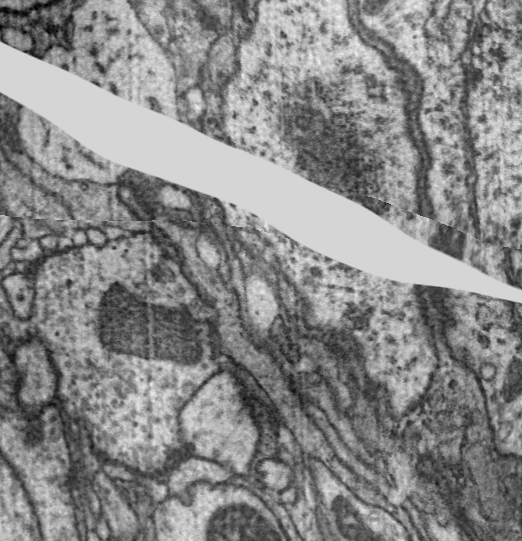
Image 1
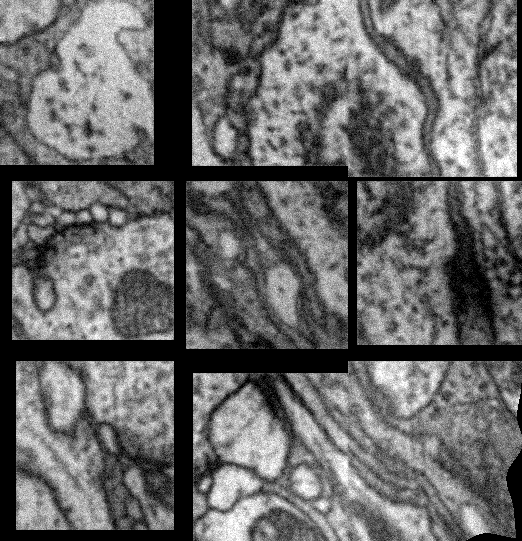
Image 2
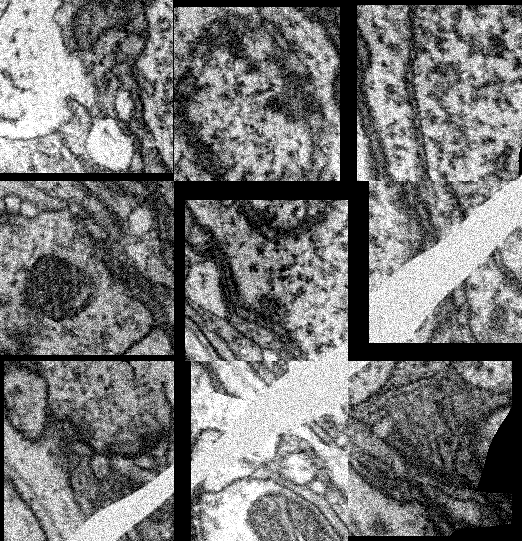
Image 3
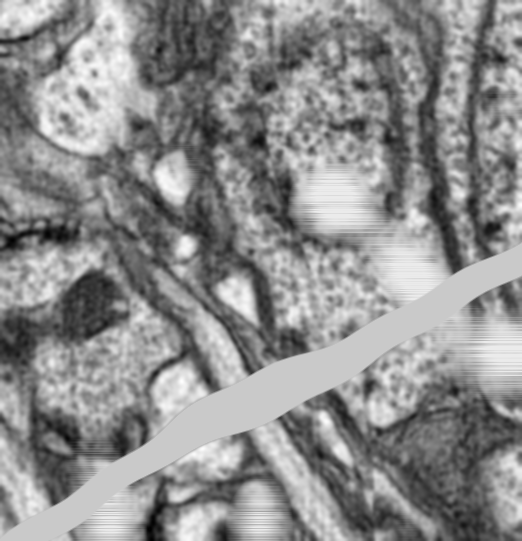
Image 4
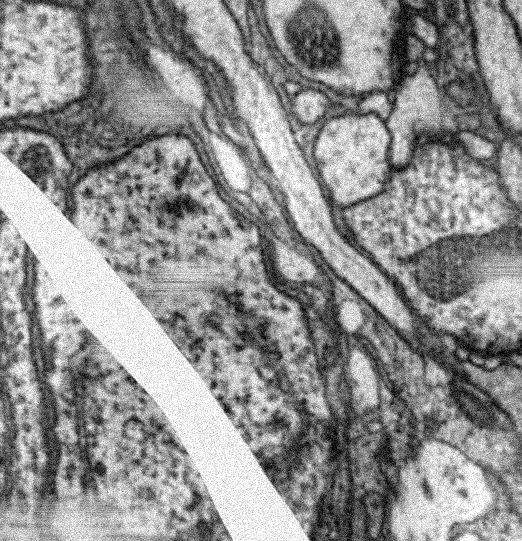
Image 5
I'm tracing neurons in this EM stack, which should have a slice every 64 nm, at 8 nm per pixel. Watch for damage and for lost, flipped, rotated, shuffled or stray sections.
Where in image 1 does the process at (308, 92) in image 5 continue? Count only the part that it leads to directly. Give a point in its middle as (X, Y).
(272, 474)

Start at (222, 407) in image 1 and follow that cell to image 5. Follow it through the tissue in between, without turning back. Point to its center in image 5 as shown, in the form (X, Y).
(352, 153)

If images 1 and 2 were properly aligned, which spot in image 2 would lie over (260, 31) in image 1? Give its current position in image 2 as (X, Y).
(289, 50)

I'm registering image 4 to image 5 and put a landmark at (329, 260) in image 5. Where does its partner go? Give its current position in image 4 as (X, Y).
(197, 301)

